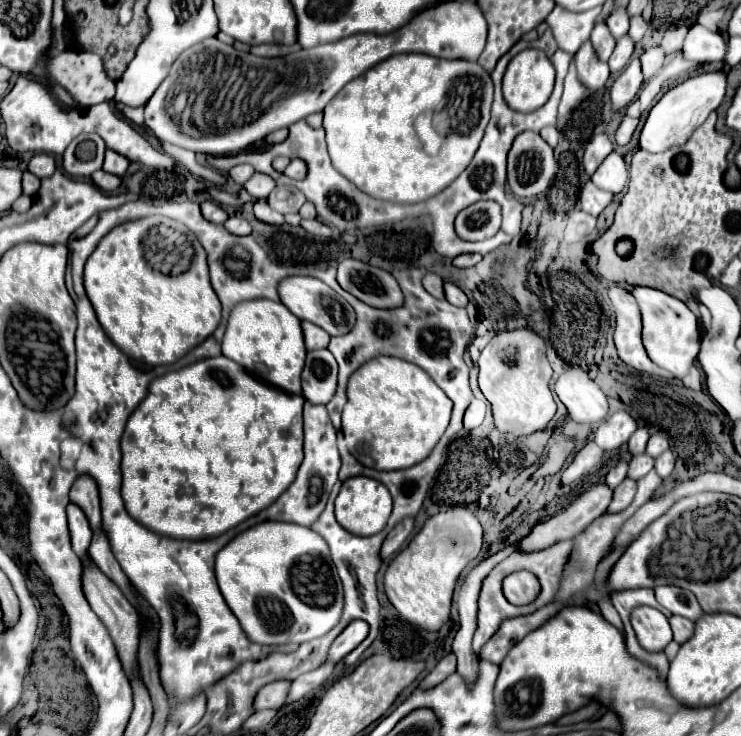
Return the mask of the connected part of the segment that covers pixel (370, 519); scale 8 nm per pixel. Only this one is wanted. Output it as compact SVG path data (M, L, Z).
M350 477L342 483L342 489L336 497L336 521L350 531L352 535L376 535L386 527L392 513L392 497L390 492L380 481L370 479L370 477Z

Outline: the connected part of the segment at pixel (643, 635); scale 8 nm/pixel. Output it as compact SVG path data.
M636 607L632 611L632 627L636 631L638 643L646 651L664 651L664 647L672 641L672 629L668 617L654 607Z

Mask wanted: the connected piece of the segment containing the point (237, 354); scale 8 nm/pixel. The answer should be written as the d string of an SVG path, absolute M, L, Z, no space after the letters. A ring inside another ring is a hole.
M254 299L236 305L236 309L232 309L230 313L228 327L222 339L222 355L236 361L254 377L262 377L268 383L274 381L272 373L276 373L278 389L302 395L300 375L306 359L306 345L302 341L300 319L296 319L280 301Z

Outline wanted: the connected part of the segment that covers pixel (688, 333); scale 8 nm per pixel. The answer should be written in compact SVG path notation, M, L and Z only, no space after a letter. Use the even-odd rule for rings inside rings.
M632 287L632 295L636 297L642 313L642 341L648 357L656 365L670 371L676 379L682 379L694 367L700 351L702 335L700 335L698 317L680 299L674 299L652 287Z

